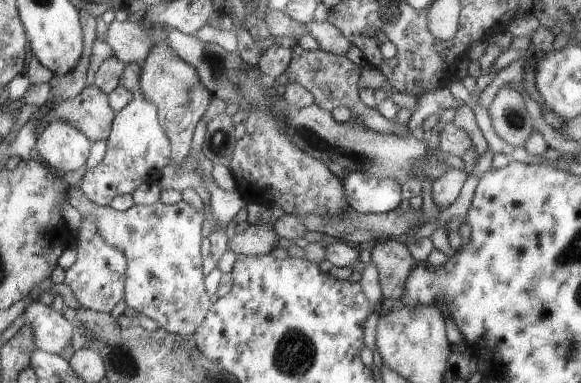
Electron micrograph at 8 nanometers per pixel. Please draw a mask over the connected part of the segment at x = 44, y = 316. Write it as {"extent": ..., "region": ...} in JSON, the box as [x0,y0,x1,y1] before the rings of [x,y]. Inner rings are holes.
{"extent":[24,300,74,355],"region":[[[32,300],[24,312],[26,324],[34,326],[37,349],[46,353],[60,355],[68,346],[72,346],[74,326],[73,322],[66,320],[60,312],[56,312],[52,307],[45,306],[40,302]]]}

